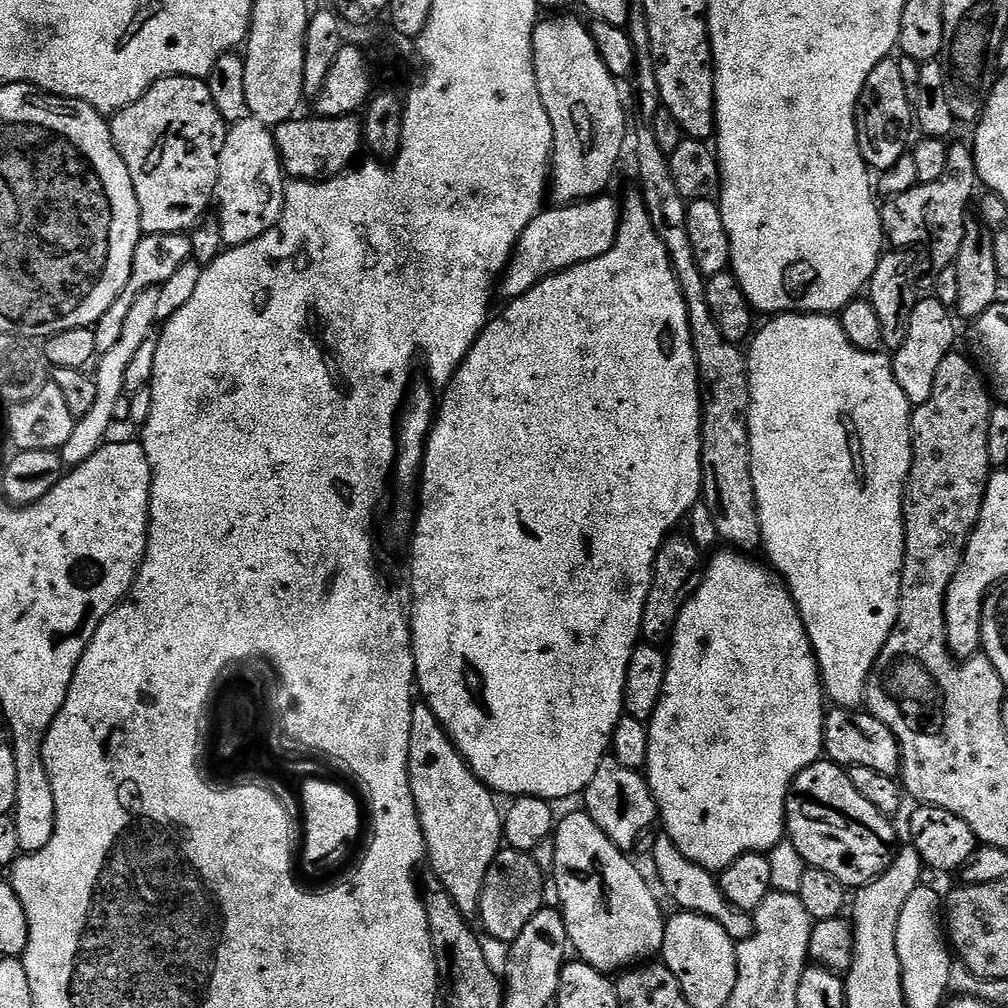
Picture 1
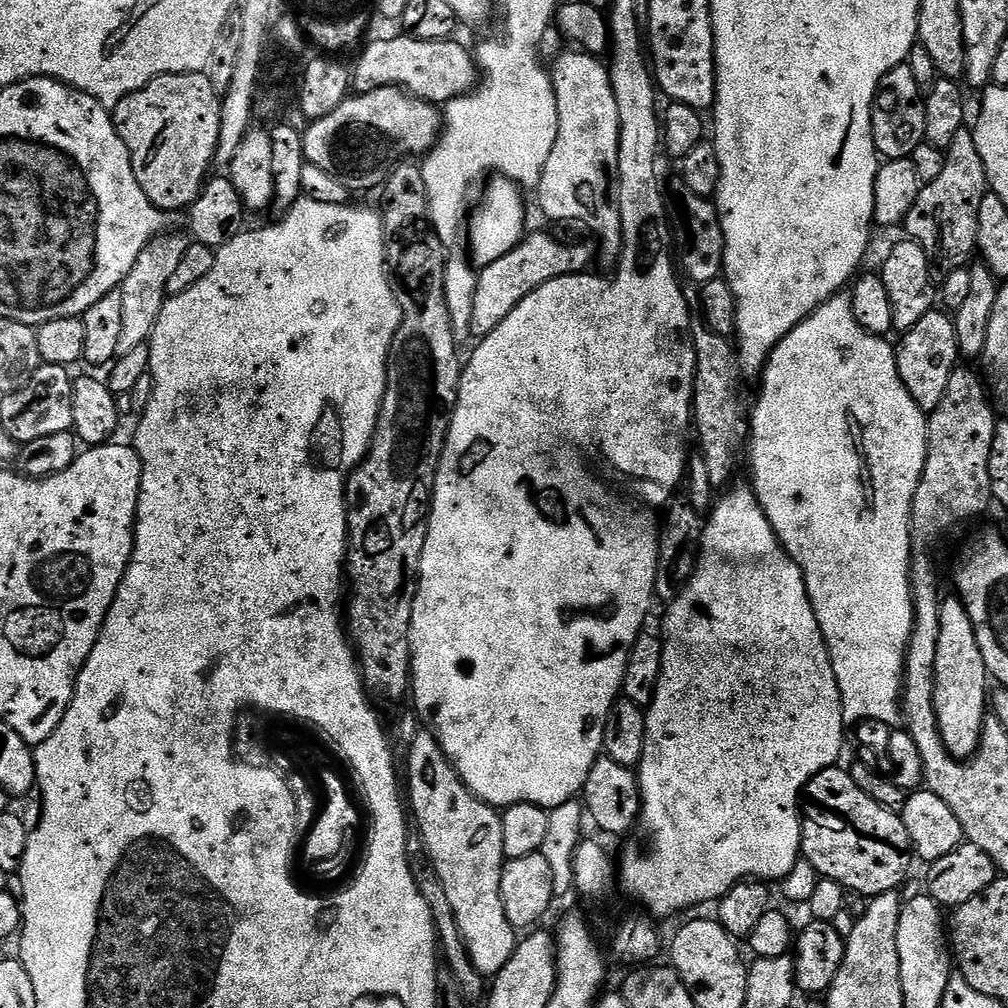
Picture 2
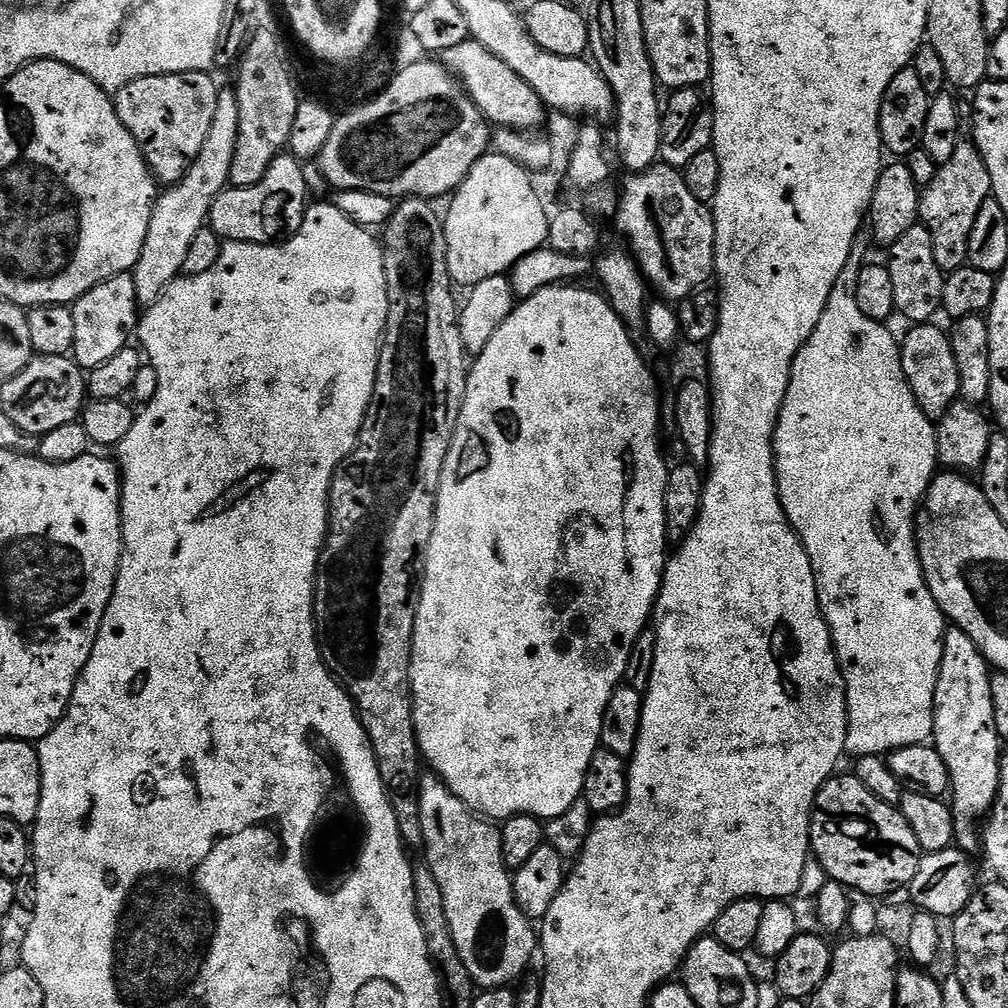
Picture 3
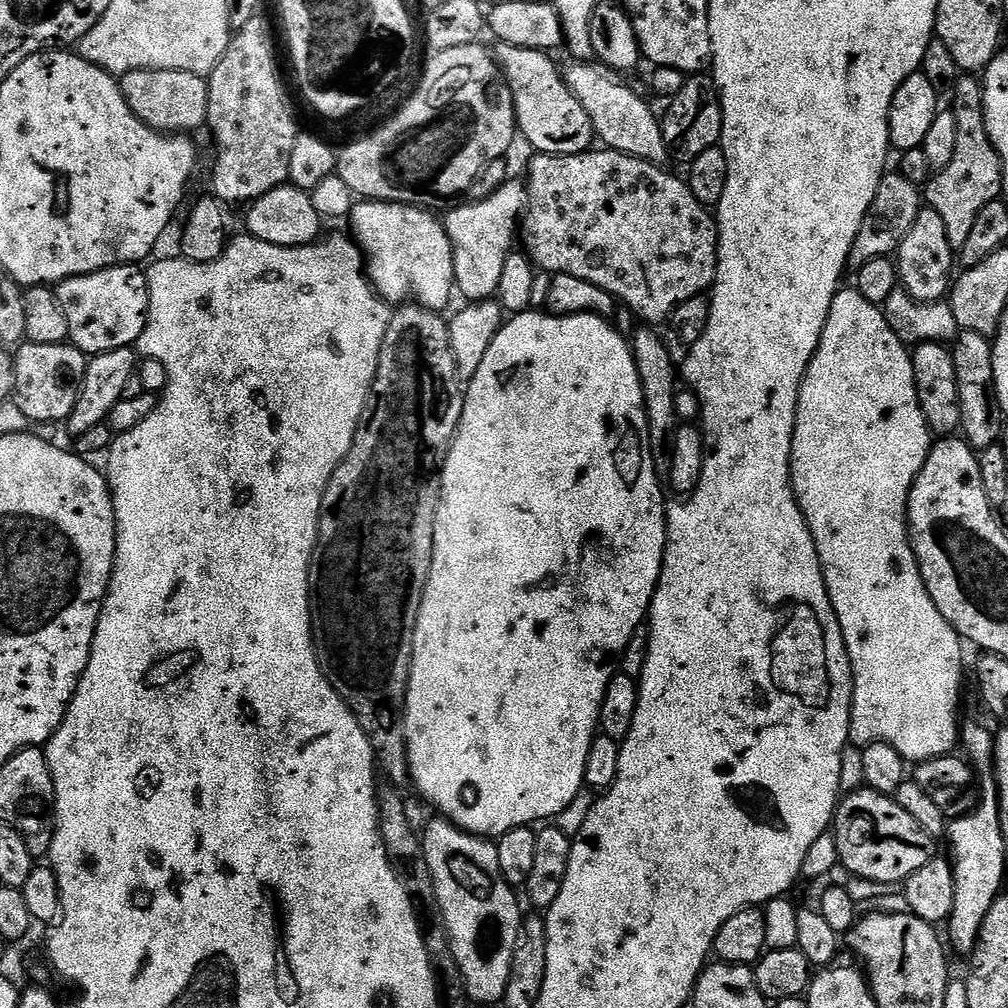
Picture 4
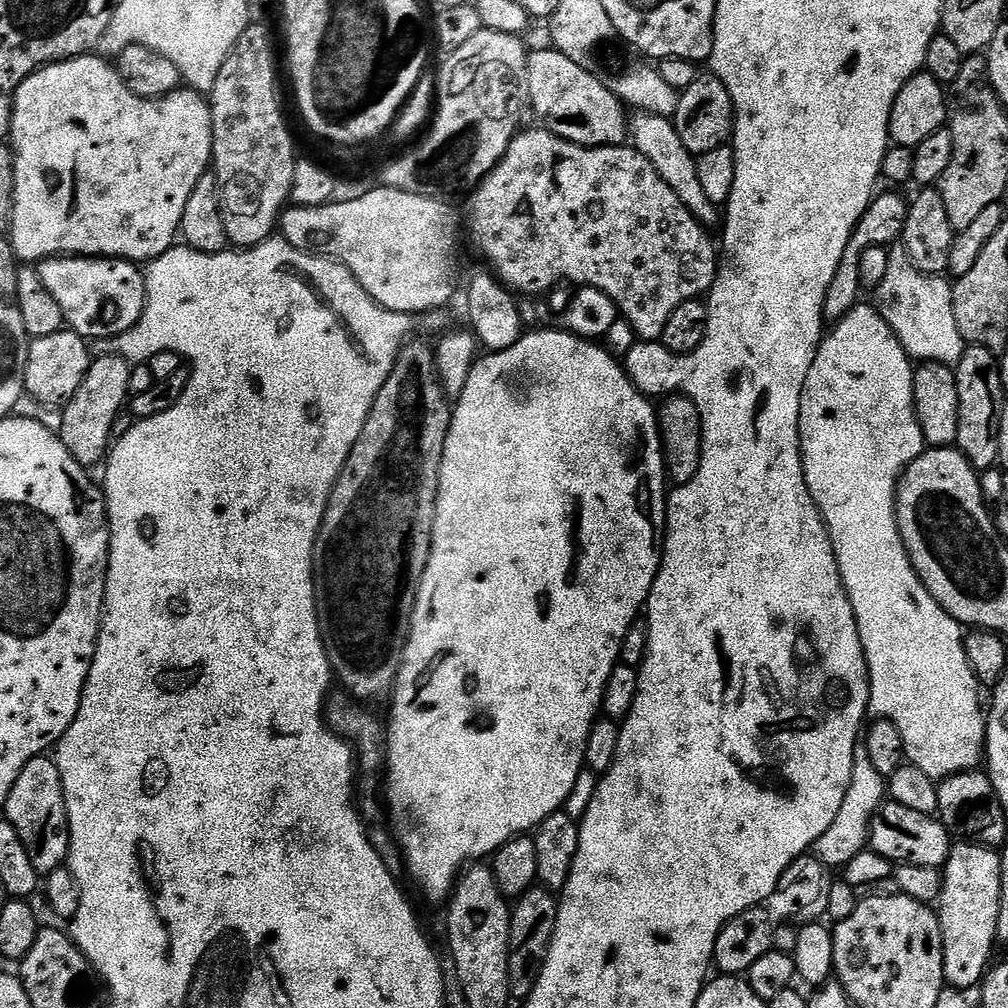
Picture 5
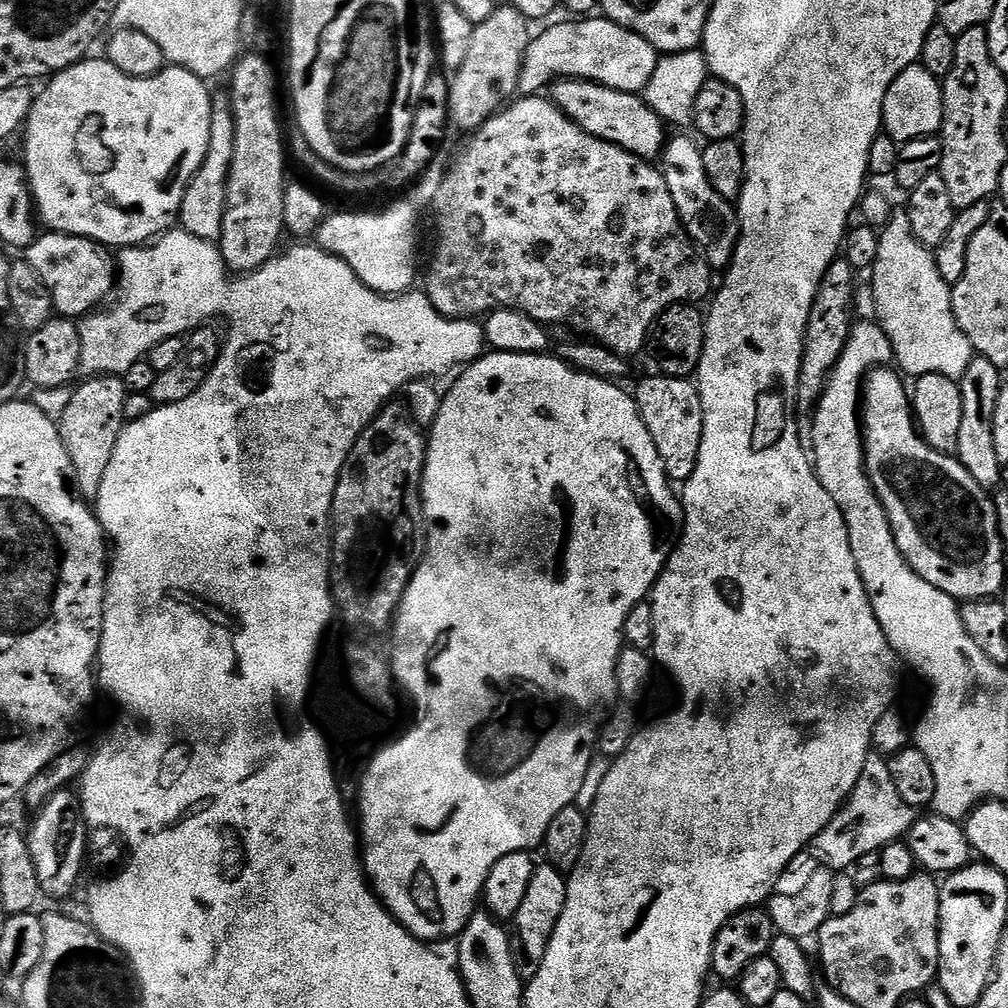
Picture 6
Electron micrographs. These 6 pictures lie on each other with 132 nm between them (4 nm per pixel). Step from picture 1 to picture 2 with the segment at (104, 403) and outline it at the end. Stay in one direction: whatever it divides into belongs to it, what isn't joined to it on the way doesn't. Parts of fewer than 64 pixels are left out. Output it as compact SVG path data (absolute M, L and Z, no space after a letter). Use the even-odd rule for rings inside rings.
M156 234L149 239L148 244L138 254L138 262L126 274L126 278L118 291L122 294L122 339L118 342L118 356L130 354L130 350L135 350L137 346L147 344L152 338L152 331L158 322L158 314L162 314L164 301L168 299L168 287L170 278L174 274L174 269L182 263L182 254L186 254L190 240L187 235L184 236L164 236L165 234Z

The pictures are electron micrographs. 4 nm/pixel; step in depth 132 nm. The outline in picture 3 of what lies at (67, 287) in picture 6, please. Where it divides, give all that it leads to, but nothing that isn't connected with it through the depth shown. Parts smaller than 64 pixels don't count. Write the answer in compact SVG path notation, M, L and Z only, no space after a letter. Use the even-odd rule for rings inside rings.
M131 274L111 276L106 282L86 290L82 298L71 305L74 314L74 359L81 368L91 370L102 366L102 362L114 358L118 350L129 347L128 340L137 335L142 315L142 306L136 297L134 278Z

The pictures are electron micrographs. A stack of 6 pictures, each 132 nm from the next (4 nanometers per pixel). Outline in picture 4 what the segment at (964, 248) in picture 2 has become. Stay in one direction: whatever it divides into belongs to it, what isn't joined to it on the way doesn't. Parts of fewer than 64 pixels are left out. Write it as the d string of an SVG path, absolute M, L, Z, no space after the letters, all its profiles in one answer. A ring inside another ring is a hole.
M972 74L961 75L952 88L950 99L954 122L958 122L958 147L954 150L954 158L950 158L950 166L933 175L923 189L922 196L927 207L938 210L942 222L946 222L946 238L950 238L950 246L959 250L966 243L966 237L974 226L974 218L978 218L982 206L986 206L986 202L1001 199L1000 187L1004 184L1006 166L990 142L990 134L986 134L981 81Z

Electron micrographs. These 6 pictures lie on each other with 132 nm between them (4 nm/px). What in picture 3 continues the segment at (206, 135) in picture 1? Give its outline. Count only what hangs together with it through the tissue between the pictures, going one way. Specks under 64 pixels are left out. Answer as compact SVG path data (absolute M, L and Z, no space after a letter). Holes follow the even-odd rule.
M179 72L143 76L114 93L118 118L136 139L136 145L161 185L176 184L190 170L214 119L220 88L208 72Z

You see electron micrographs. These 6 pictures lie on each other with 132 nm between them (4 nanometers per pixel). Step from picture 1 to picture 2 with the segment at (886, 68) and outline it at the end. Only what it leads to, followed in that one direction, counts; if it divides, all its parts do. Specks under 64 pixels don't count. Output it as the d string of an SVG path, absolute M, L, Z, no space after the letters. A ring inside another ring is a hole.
M907 62L899 64L882 82L876 91L872 103L872 137L876 143L876 151L884 160L907 160L912 151L925 143L926 110L924 96L914 82L914 70L910 70Z

